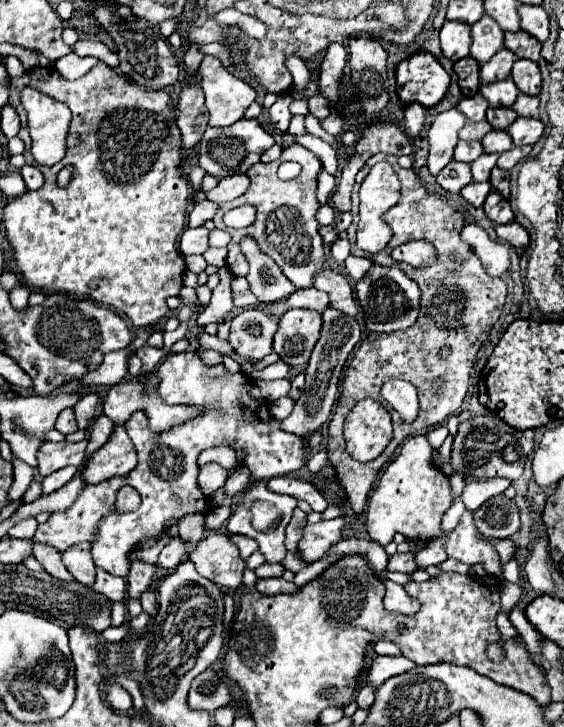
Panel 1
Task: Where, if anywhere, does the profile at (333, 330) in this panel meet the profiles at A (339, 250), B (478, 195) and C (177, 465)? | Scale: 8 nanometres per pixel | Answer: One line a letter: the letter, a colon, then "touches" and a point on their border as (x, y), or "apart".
A: apart
B: apart
C: touches (290, 432)

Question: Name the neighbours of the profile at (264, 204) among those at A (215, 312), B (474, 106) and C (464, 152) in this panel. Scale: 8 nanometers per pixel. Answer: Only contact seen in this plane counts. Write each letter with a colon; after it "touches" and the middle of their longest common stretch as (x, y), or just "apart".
A: touches (229, 270)
B: apart
C: apart

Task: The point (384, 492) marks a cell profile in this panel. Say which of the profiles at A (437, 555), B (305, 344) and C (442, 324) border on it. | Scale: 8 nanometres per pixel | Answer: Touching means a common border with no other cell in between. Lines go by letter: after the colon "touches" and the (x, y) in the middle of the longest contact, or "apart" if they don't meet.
A: touches (432, 541)
B: apart
C: touches (382, 469)

